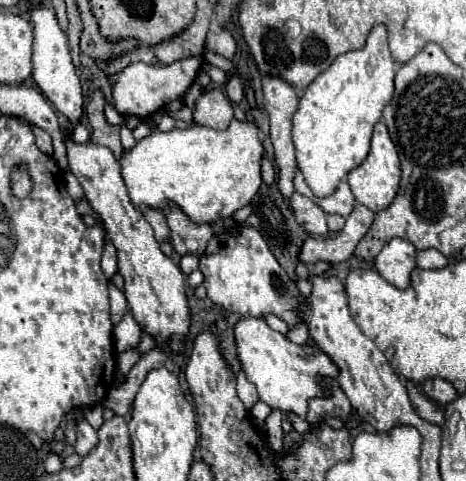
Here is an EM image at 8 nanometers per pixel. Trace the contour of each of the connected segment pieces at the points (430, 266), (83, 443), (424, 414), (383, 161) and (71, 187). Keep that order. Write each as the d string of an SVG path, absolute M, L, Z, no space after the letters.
M434 248L418 252L416 256L416 266L424 268L424 270L442 270L448 264L448 258L442 256L440 252L436 252Z
M86 420L78 424L78 440L76 440L76 452L80 456L86 456L90 450L94 450L98 444L98 434L92 426L88 426Z
M408 382L406 388L408 388L408 392L410 392L410 400L412 400L412 406L414 406L414 410L418 412L418 416L424 418L424 420L428 420L428 422L432 422L432 424L442 426L442 424L444 424L442 408L440 408L436 402L428 400L428 398L416 388L414 382Z
M380 120L380 122L374 126L372 148L370 148L370 152L368 152L368 158L348 174L348 184L350 184L350 188L352 188L354 198L356 198L360 204L364 204L366 208L370 208L372 212L380 212L380 210L384 210L386 206L390 206L390 202L394 200L394 196L396 196L396 192L398 192L400 179L401 168L396 146L392 144L392 140L390 140L390 136L388 136L386 124Z
M67 172L65 180L68 193L70 194L70 196L72 196L74 202L77 202L80 199L84 198L82 187L80 186L77 178L72 173Z

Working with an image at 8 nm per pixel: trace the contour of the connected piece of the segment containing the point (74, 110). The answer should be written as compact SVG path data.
M30 4L30 22L34 30L34 56L32 56L32 78L42 90L42 94L54 104L54 108L64 114L72 126L76 126L82 118L84 112L84 94L82 94L82 84L78 80L78 74L74 70L68 46L66 46L66 34L58 26L56 14L40 4Z

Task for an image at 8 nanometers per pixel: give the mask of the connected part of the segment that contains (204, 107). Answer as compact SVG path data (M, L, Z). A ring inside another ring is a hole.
M206 90L196 100L196 106L192 110L192 120L200 126L208 126L214 130L228 128L230 120L234 118L232 104L220 90Z

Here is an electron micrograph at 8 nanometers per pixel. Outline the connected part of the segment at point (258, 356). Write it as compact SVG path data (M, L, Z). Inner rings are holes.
M264 318L240 320L234 328L234 334L236 334L238 358L240 358L242 370L246 372L248 380L256 386L260 400L272 406L274 410L294 412L300 418L306 418L308 402L312 398L332 396L332 388L328 384L322 384L320 378L336 380L340 370L334 364L334 360L318 346L310 346L310 344L298 346L290 342L284 334L268 328Z

